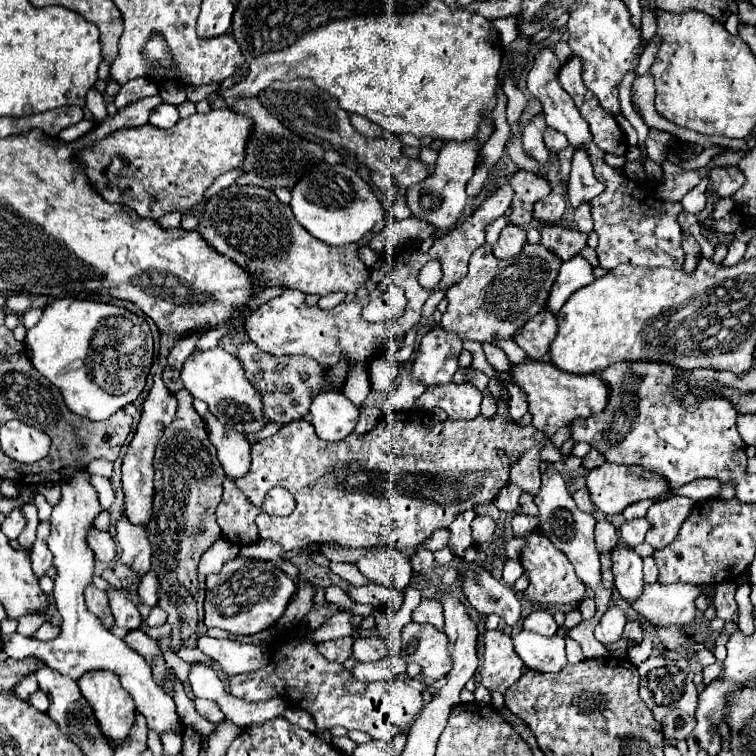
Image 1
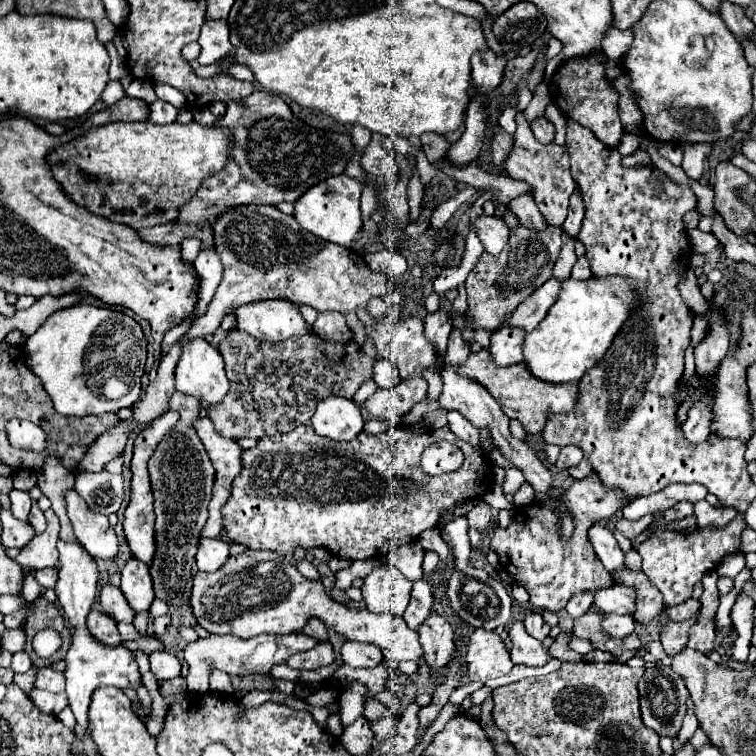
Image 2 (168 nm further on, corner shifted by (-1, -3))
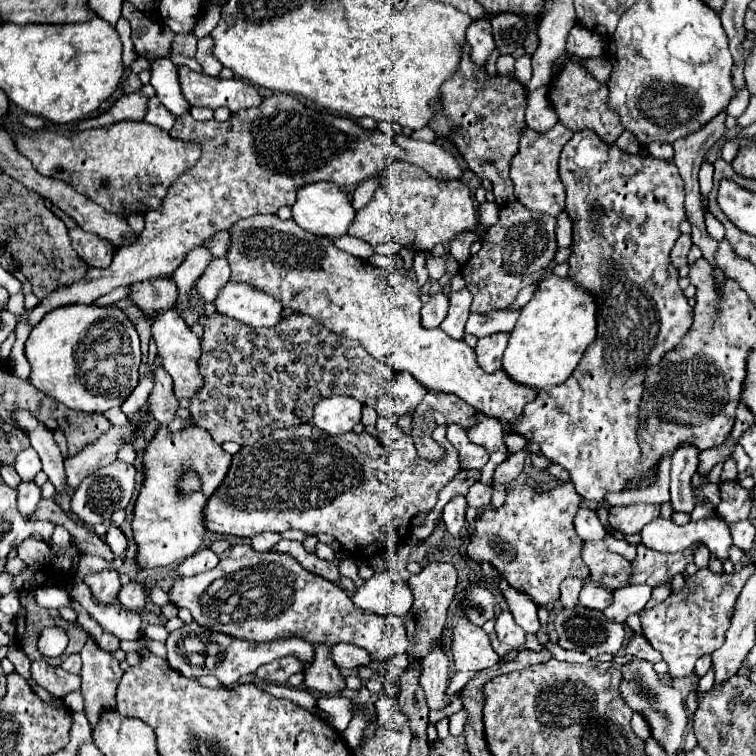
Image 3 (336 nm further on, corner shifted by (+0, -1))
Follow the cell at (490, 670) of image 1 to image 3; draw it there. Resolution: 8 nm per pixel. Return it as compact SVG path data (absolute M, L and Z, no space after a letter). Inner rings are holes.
M461 617L453 629L453 663L457 671L483 671L493 669L499 663L499 655L491 647L489 635L473 625L467 617Z

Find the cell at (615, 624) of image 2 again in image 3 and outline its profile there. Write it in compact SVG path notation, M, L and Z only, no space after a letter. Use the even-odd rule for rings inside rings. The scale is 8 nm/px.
M629 585L629 589L615 591L613 605L605 609L605 617L615 623L625 623L625 619L633 613L639 613L651 597L651 589L647 585Z

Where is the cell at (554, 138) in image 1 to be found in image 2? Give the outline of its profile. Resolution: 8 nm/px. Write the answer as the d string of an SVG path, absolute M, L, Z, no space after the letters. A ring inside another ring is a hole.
M540 117L540 119L536 119L534 123L530 123L530 127L532 127L532 131L534 131L534 137L536 137L540 143L552 143L552 141L554 141L554 125L552 125L548 119Z

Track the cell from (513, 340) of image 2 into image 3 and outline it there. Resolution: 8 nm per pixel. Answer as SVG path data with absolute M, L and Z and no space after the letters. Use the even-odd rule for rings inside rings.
M493 333L493 335L479 339L475 353L477 353L477 361L483 371L493 373L501 369L503 351L507 347L507 341L509 341L509 333Z

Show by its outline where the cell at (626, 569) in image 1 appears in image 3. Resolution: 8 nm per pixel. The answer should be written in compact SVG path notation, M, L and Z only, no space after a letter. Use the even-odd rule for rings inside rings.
M583 507L581 513L577 513L577 521L575 521L575 531L583 541L605 541L607 539L607 531L605 527L599 523L597 513Z

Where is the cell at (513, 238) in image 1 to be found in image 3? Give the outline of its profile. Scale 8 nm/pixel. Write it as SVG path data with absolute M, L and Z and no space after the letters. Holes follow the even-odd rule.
M395 161L381 177L381 185L375 191L373 199L357 211L349 235L367 241L377 247L387 241L397 241L405 247L427 251L439 243L451 241L457 233L477 231L481 241L487 235L487 229L479 223L479 213L473 203L473 195L463 181L443 181L425 173L425 169L407 163Z

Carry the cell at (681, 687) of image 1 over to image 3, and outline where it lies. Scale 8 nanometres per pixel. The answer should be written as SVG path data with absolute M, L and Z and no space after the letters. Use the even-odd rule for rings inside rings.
M635 713L633 715L633 719L631 719L631 727L633 727L633 731L641 737L641 739L649 739L651 737L651 725L649 725L649 721L645 719L645 715L643 713Z

